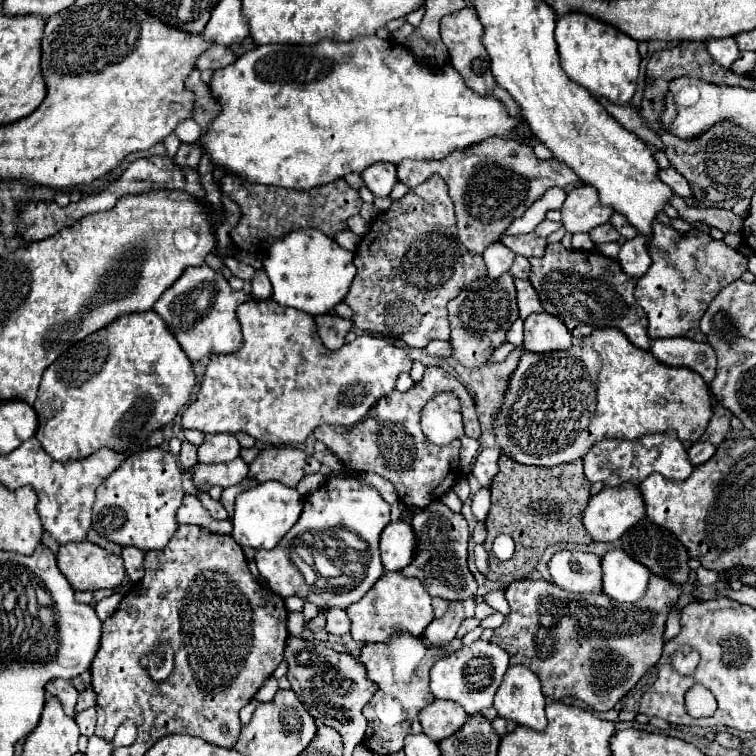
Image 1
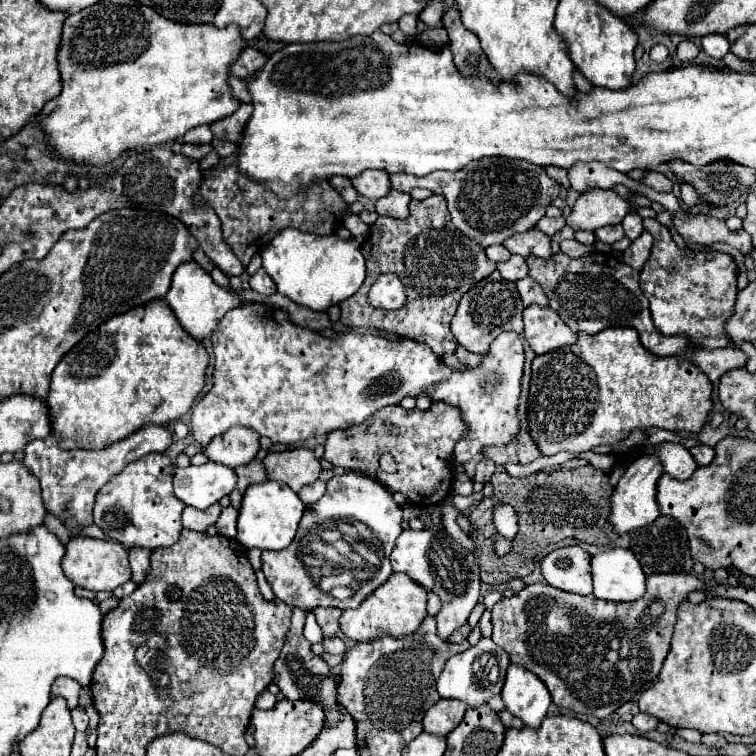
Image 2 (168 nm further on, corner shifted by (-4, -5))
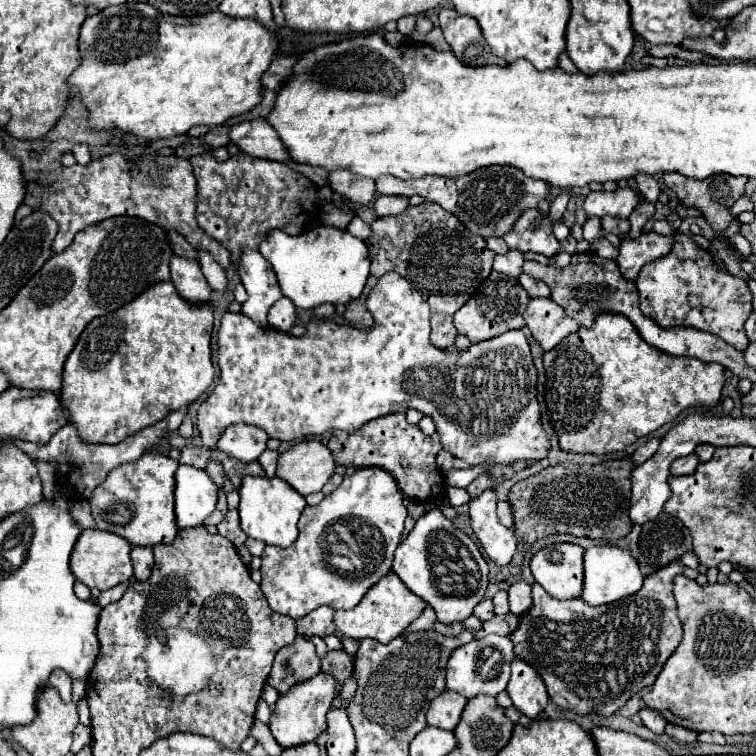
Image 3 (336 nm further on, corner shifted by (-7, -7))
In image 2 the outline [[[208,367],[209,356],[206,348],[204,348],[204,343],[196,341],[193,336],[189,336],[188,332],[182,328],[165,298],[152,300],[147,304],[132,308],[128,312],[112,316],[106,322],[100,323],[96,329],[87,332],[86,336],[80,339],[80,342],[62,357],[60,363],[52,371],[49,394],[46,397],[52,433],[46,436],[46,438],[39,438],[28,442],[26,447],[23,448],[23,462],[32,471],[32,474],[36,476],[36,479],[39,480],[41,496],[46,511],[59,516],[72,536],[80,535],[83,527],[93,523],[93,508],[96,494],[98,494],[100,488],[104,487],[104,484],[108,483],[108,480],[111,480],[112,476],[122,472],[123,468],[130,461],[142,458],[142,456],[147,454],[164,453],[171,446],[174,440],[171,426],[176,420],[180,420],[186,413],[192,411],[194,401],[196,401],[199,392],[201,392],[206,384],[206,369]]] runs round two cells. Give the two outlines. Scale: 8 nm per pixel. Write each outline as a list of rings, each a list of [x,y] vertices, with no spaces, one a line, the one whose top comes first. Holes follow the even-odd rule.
[[[165,298],[152,300],[147,304],[132,308],[128,312],[112,316],[106,322],[100,323],[96,329],[87,332],[86,336],[80,339],[80,342],[62,357],[60,363],[52,371],[49,394],[46,397],[52,433],[55,434],[57,442],[63,450],[102,450],[102,448],[107,448],[110,444],[125,439],[128,435],[142,428],[142,426],[147,426],[147,424],[172,426],[176,420],[180,420],[186,413],[192,411],[194,401],[196,401],[199,392],[206,384],[206,369],[208,367],[209,356],[206,348],[204,348],[204,343],[196,341],[193,336],[189,336],[188,332],[182,328]]]
[[[147,424],[102,450],[63,450],[55,434],[50,433],[46,438],[28,442],[23,448],[23,462],[39,480],[46,511],[59,516],[72,536],[80,535],[83,527],[93,523],[93,508],[100,488],[104,487],[112,476],[122,472],[130,461],[147,454],[164,453],[173,440],[171,426]]]

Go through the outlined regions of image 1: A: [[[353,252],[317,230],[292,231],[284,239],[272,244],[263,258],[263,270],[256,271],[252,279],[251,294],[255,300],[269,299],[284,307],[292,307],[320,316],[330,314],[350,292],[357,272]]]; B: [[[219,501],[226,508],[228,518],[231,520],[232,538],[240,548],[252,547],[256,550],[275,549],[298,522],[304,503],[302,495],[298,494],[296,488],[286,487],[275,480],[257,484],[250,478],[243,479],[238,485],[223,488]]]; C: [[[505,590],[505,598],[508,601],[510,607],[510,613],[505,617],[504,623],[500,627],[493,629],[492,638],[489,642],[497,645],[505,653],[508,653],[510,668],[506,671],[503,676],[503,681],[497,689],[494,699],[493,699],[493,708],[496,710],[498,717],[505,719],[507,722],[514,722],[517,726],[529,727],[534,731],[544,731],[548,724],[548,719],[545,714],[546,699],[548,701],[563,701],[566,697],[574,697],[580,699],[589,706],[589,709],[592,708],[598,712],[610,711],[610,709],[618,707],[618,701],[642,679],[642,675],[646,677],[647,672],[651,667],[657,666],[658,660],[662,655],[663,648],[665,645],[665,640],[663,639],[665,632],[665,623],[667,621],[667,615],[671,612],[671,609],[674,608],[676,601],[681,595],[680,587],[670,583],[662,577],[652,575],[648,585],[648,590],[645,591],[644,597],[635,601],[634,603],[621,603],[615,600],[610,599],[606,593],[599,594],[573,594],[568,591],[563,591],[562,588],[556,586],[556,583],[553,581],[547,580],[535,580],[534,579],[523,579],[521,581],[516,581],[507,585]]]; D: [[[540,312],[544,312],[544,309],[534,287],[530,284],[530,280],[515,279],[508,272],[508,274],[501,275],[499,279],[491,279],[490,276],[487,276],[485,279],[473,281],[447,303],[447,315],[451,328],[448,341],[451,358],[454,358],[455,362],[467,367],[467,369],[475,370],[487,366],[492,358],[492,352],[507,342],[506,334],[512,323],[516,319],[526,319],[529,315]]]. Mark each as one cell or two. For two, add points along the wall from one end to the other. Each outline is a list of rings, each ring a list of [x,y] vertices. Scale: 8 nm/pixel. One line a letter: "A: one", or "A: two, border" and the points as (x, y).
A: two, border (262, 270), (269, 278), (272, 288), (271, 296)
B: two, border (257, 485), (248, 488), (235, 500), (232, 519)
C: two, border (511, 666), (513, 664), (520, 664), (531, 670), (540, 681), (541, 692), (545, 697)
D: two, border (515, 279), (514, 288), (519, 317)

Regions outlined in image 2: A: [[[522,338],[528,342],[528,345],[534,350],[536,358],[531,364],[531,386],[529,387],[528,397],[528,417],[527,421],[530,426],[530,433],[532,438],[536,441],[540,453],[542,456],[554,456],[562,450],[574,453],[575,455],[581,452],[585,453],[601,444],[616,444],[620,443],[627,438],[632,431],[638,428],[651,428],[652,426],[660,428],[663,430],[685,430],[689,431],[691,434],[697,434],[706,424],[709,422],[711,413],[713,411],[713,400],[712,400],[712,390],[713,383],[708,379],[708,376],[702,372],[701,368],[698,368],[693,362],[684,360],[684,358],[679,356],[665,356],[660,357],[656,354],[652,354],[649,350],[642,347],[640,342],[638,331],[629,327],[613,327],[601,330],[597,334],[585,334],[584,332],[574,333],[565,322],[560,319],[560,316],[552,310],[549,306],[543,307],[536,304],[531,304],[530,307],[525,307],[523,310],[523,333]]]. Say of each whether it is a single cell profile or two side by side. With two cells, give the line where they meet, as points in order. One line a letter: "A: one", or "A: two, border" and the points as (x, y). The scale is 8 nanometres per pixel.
A: two, border (577, 333), (576, 340), (573, 343), (564, 344), (556, 349), (537, 355)

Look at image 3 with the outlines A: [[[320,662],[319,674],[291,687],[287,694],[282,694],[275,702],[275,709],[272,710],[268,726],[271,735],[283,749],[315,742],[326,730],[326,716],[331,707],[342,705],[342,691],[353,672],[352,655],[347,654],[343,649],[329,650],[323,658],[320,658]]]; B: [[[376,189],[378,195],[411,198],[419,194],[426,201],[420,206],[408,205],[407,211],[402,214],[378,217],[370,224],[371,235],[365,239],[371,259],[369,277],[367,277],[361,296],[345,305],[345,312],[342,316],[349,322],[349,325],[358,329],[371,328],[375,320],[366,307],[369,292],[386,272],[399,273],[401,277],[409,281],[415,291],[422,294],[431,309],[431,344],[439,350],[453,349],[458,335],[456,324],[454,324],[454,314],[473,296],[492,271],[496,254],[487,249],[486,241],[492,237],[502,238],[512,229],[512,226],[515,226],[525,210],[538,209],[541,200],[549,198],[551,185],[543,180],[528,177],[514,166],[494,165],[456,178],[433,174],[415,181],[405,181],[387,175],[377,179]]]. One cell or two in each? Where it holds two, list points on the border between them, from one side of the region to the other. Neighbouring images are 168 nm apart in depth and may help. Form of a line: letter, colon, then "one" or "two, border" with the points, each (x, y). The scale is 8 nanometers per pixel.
A: two, border (320, 672), (328, 673), (334, 680), (332, 706)
B: two, border (426, 201), (439, 203), (469, 232), (479, 235), (485, 241)

